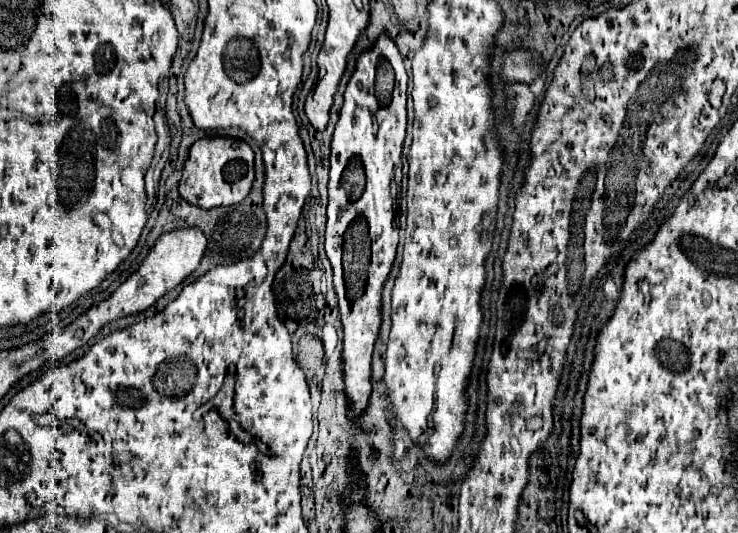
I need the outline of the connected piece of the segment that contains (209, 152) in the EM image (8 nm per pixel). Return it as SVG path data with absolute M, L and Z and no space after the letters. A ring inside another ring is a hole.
M218 136L202 138L192 144L188 160L184 164L184 176L180 180L180 194L186 202L202 208L230 206L242 202L254 182L254 152L252 148L236 138Z

